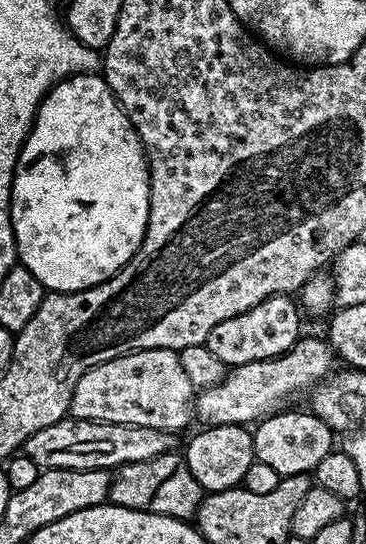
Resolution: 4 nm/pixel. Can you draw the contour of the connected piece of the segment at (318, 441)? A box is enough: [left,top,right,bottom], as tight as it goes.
[252,409,335,477]

